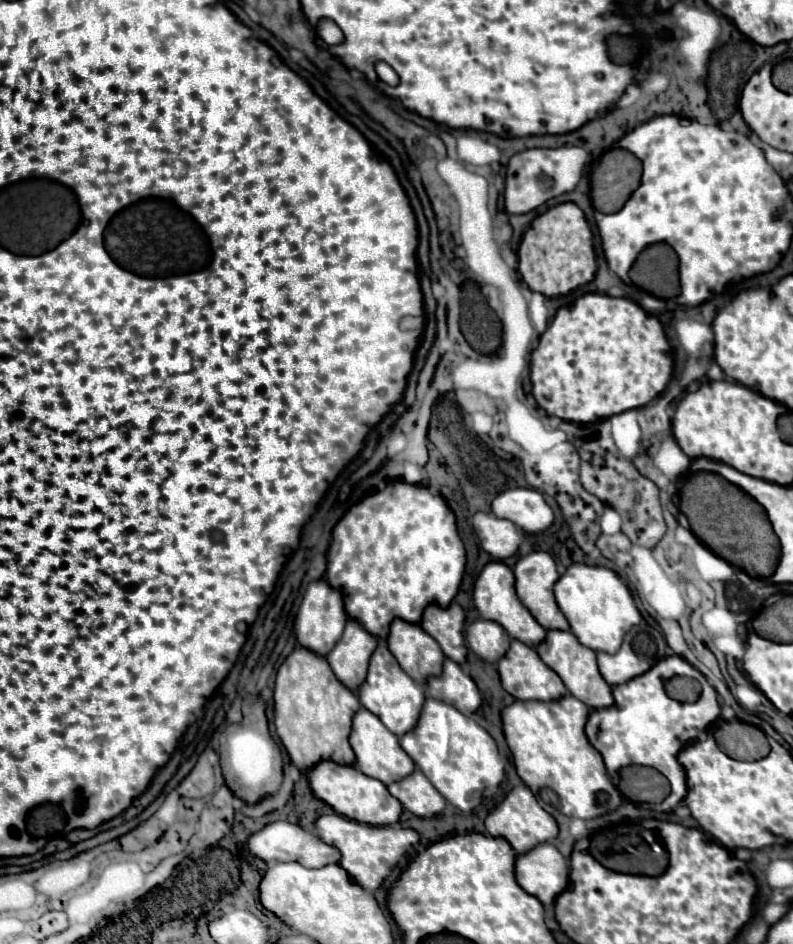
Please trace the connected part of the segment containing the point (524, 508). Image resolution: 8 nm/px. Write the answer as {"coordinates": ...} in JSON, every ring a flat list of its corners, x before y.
{"coordinates":[[515,487,499,493,491,503,493,515,513,521,527,533,539,533,553,521,553,511,545,503,543,493,529,487]]}

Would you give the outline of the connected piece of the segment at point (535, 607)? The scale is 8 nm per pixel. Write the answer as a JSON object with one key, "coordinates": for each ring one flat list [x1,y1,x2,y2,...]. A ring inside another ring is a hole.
{"coordinates":[[533,551,525,557,520,557,515,565,515,589,517,589,517,597,519,601,531,611,531,615,539,621,539,625,543,625,545,629,561,629,561,631,569,631,569,623,565,619,565,615,561,613,555,595,553,595,553,585,559,579,555,561,549,553,545,551]]}

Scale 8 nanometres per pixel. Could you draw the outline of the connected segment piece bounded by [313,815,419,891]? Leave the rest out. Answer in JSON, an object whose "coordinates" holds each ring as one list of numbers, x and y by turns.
{"coordinates":[[323,815,315,819,313,833,323,843,335,847,341,853,339,865,347,871,349,881,355,885,363,885,363,889,367,891,375,891,389,875,391,867,401,859,401,855,409,847,419,843,419,835,413,829,405,828,401,822,387,826,361,825,341,815]]}

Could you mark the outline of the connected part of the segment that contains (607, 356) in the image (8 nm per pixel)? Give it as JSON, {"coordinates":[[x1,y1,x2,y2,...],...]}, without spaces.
{"coordinates":[[587,293,571,307,561,307,547,331,539,337,537,349,531,353,531,395,537,405,547,411,547,415,555,415,565,421,593,423,597,419,607,419,611,415,647,405,665,389,673,371,669,351,671,347,657,317,645,313,629,299]]}

